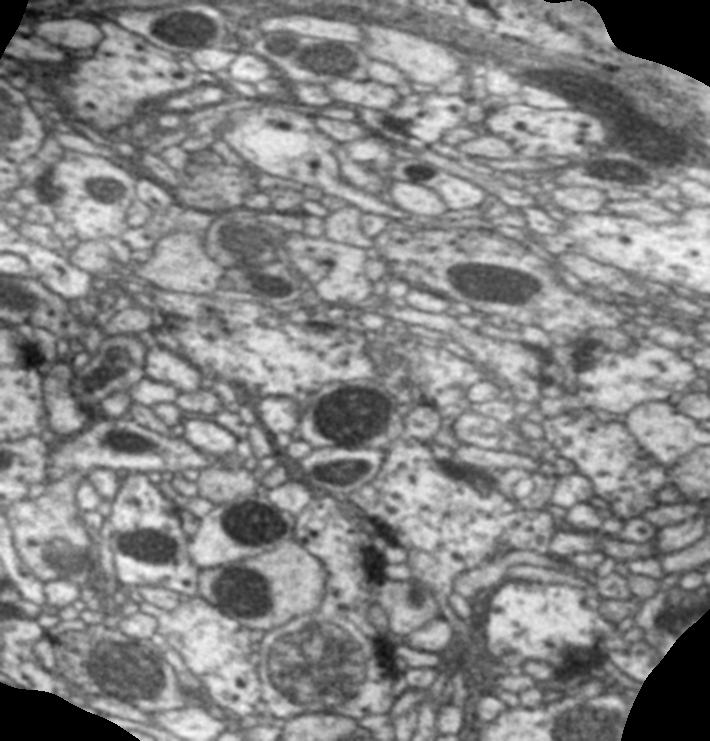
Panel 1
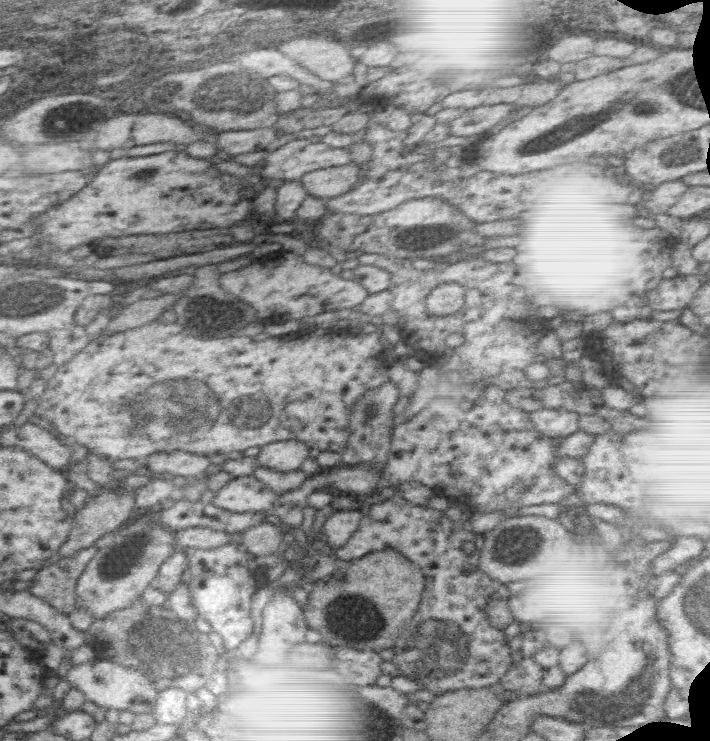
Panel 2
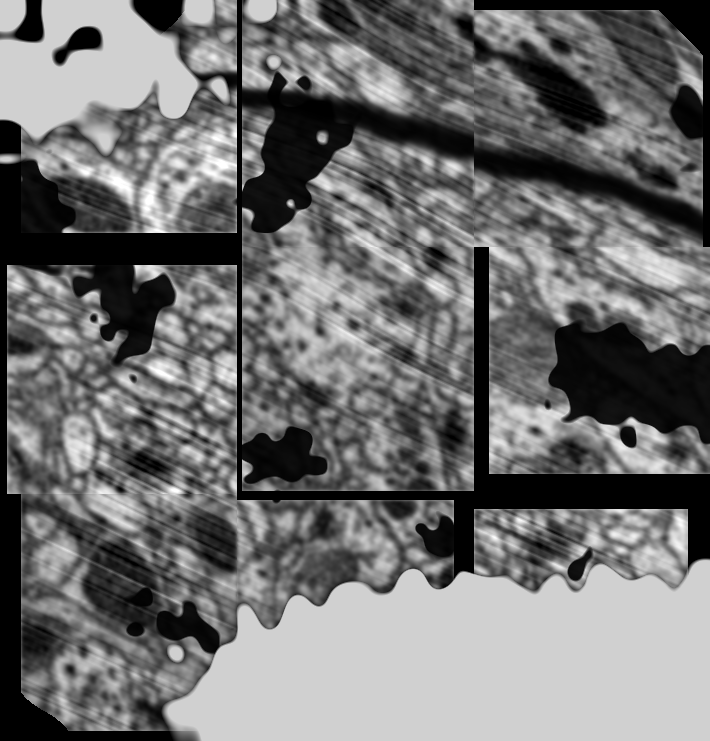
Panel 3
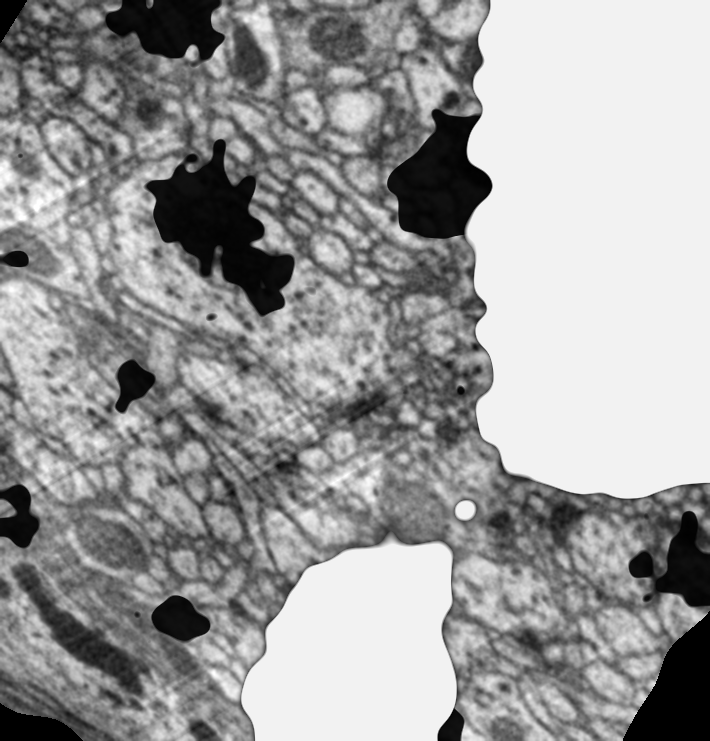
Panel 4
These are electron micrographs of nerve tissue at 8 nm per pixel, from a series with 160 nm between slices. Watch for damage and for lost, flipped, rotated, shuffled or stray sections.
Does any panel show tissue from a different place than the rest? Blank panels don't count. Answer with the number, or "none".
none

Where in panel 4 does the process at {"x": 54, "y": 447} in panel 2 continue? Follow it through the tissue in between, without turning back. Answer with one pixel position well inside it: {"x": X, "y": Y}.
{"x": 119, "y": 145}

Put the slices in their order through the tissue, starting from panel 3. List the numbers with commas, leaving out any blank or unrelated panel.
3, 4, 2, 1

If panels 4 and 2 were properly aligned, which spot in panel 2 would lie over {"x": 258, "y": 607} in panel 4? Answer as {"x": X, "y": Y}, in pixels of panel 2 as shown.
{"x": 399, "y": 119}

